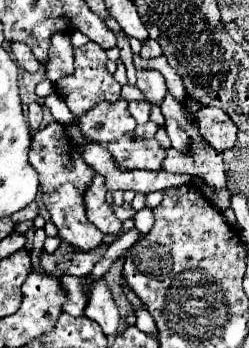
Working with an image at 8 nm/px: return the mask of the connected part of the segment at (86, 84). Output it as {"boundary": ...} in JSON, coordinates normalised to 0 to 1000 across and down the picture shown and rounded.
{"boundary":[[[353,121],[345,132],[305,138],[297,161],[305,161],[305,201],[297,201],[297,213],[281,213],[257,230],[225,236],[225,264],[249,276],[249,287],[273,299],[273,310],[281,310],[281,322],[297,333],[345,328],[361,310],[378,310],[410,287],[434,287],[434,293],[482,287],[482,241],[426,201],[426,172],[434,167],[426,167],[418,138],[402,138],[386,121]]]}

